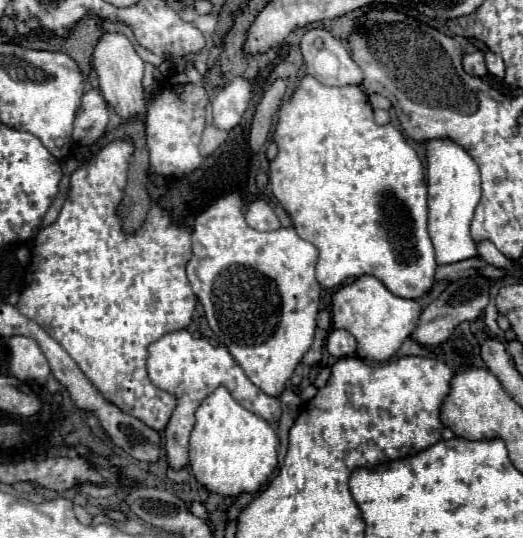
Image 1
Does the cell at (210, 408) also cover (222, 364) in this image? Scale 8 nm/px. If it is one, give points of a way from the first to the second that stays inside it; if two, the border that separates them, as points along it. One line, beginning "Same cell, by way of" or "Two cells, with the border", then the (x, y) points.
Two cells, with the border (189, 459), (189, 439), (195, 426), (196, 410), (216, 388), (225, 386), (238, 404), (241, 404), (244, 408), (254, 412), (256, 416), (264, 420)

